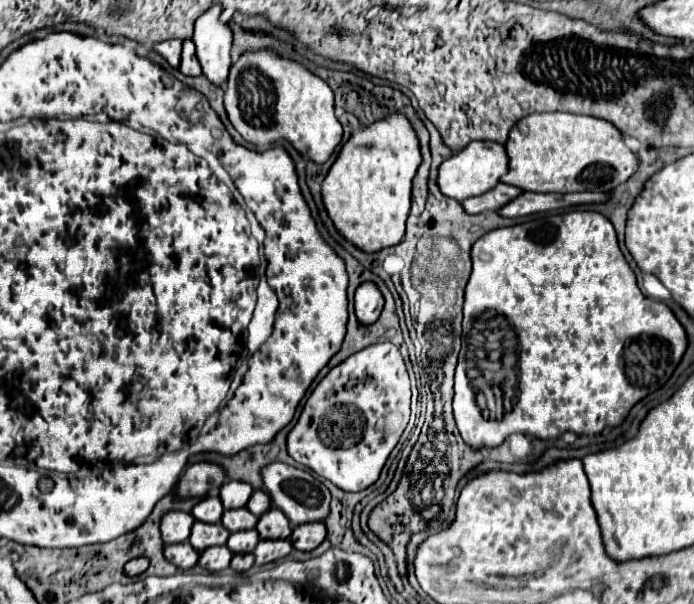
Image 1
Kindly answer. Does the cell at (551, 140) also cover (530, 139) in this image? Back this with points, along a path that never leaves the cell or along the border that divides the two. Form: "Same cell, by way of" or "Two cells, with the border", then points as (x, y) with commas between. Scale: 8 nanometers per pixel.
Same cell, by way of (541, 134)

